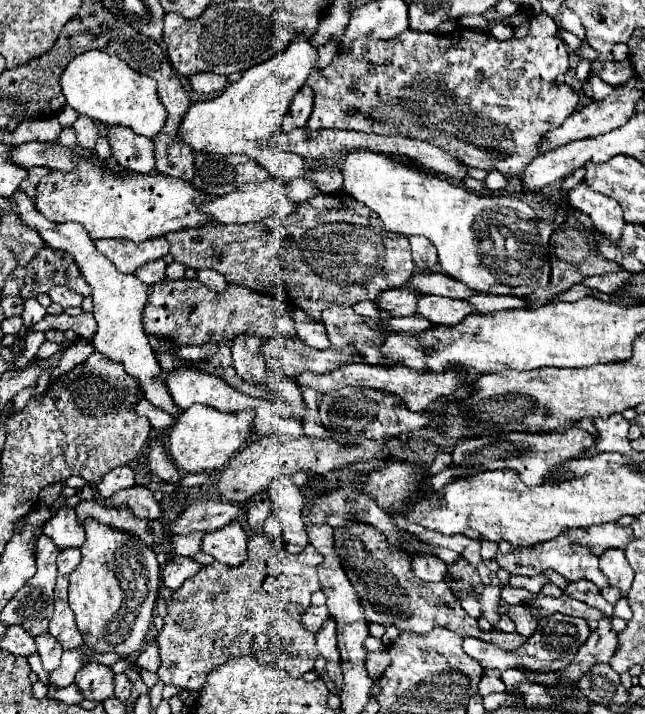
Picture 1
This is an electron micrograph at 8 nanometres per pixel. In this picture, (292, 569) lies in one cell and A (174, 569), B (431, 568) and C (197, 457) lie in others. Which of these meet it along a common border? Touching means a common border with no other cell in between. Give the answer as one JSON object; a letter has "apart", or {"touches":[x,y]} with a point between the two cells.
{"A":{"touches":[187,578]},"B":"apart","C":"apart"}

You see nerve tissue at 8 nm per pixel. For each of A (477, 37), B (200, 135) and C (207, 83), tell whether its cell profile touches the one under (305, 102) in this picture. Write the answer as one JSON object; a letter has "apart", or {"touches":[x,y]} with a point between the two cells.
{"A":{"touches":[312,91]},"B":{"touches":[295,95]},"C":"apart"}

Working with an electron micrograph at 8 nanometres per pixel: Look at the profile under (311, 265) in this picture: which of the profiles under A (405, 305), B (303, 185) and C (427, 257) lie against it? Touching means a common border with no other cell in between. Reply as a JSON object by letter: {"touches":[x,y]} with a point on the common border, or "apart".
{"A":{"touches":[388,290]},"B":{"touches":[311,198]},"C":{"touches":[411,254]}}

